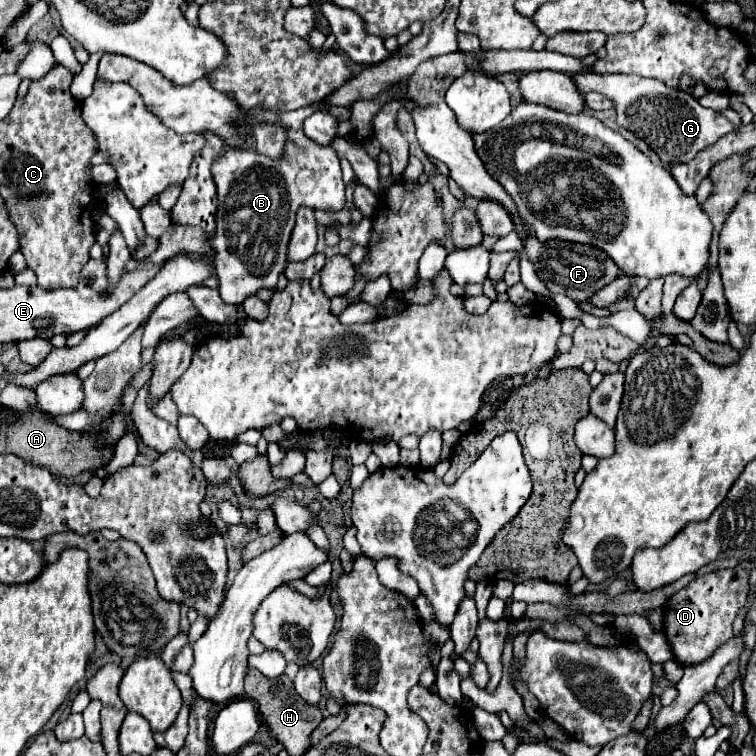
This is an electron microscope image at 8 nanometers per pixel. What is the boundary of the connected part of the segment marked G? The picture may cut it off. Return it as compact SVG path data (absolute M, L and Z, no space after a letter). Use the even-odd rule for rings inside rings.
M595 71L573 75L581 93L601 91L615 103L617 123L627 131L633 131L643 139L663 163L689 163L701 149L713 145L719 137L735 131L741 121L737 111L713 111L699 105L699 101L681 91L673 89L657 79L645 79L639 75L599 75Z

